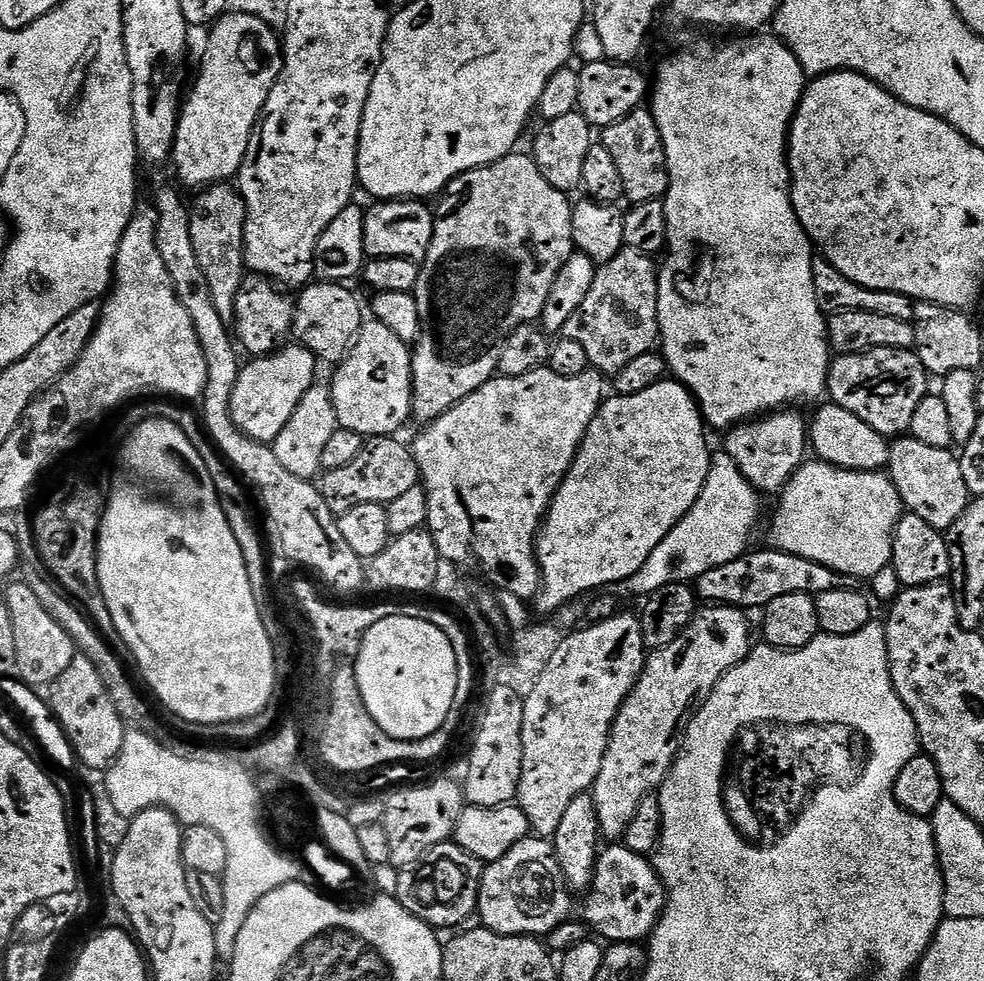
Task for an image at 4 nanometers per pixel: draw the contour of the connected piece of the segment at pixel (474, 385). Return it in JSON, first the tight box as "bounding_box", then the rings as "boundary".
{"bounding_box":[412,150,574,425],"boundary":[[[520,150],[513,151],[512,155],[504,156],[498,162],[488,164],[484,168],[475,168],[454,178],[448,183],[447,191],[447,195],[439,201],[440,209],[437,207],[434,212],[434,238],[430,242],[426,258],[420,264],[420,277],[414,293],[420,319],[420,339],[416,341],[412,352],[412,416],[420,419],[421,425],[437,420],[439,416],[446,414],[446,410],[462,402],[462,398],[474,394],[474,390],[482,387],[487,380],[493,379],[494,373],[500,367],[502,346],[506,338],[510,338],[510,334],[518,330],[518,326],[539,321],[543,317],[546,298],[554,286],[554,278],[558,278],[558,270],[562,270],[566,258],[570,258],[574,251],[571,230],[573,201],[568,201],[569,197],[565,193],[559,192],[557,188],[550,186],[550,182],[546,182],[531,155],[524,153],[523,156]]]}

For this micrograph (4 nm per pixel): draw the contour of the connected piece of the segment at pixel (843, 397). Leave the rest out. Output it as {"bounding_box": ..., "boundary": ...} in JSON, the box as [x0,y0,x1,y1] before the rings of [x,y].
{"bounding_box":[826,348,930,438],"boundary":[[[875,348],[862,354],[836,356],[828,365],[826,392],[831,403],[842,406],[842,410],[850,410],[850,414],[862,418],[862,422],[866,422],[866,426],[870,426],[878,434],[886,438],[899,438],[911,429],[918,404],[924,396],[929,395],[928,380],[930,381],[930,373],[924,369],[915,351],[906,348]]]}

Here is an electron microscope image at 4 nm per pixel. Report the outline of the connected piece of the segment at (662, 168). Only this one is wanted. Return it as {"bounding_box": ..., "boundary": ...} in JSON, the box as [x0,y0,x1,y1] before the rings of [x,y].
{"bounding_box":[602,107,668,205],"boundary":[[[638,107],[626,114],[622,122],[614,122],[614,126],[603,129],[602,143],[610,150],[614,166],[618,166],[622,174],[624,200],[629,205],[659,200],[668,192],[666,150],[662,146],[662,134],[658,134],[658,126],[647,107]]]}

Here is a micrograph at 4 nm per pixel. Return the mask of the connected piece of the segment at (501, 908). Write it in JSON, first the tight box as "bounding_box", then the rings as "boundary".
{"bounding_box":[476,834,573,938],"boundary":[[[529,834],[525,840],[518,842],[518,846],[502,854],[502,858],[498,858],[492,864],[484,864],[476,911],[479,923],[494,934],[544,938],[558,925],[568,923],[573,915],[571,895],[573,896],[573,893],[565,884],[564,876],[560,873],[560,867],[556,861],[555,843],[551,839]]]}

